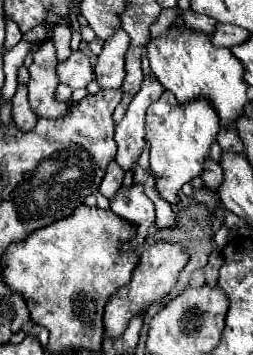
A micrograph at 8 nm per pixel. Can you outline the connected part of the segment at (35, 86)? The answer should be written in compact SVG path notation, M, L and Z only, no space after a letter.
M51 40L43 42L41 48L35 52L33 56L33 64L29 66L29 104L31 110L41 118L51 118L51 120L59 120L59 118L67 118L67 114L71 112L71 108L75 106L73 100L67 102L59 102L55 98L55 90L57 90L57 60L55 60L55 46Z

